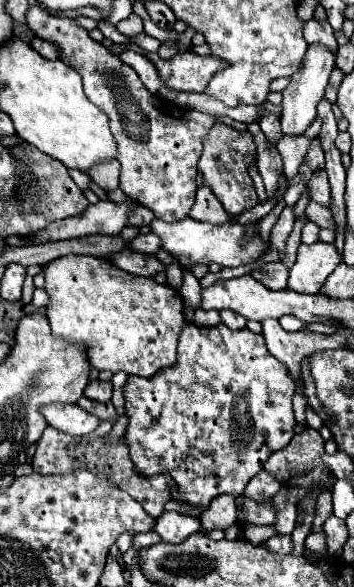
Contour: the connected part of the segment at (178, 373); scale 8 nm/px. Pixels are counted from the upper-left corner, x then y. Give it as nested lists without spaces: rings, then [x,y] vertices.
[[[184,323],[178,337],[176,363],[148,379],[128,377],[124,387],[126,415],[130,417],[124,439],[136,471],[140,471],[140,475],[168,473],[176,481],[176,501],[192,505],[208,507],[208,503],[222,493],[242,495],[246,483],[262,469],[268,455],[292,441],[296,425],[292,411],[294,391],[296,385],[292,377],[278,359],[268,355],[262,335],[248,329],[232,331],[224,323],[214,327]]]

